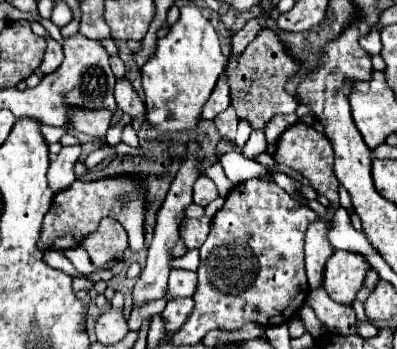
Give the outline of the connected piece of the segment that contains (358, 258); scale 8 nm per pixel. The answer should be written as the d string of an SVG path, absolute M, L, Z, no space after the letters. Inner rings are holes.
M335 250L335 254L325 264L323 288L331 296L331 300L339 304L351 304L355 300L355 294L363 286L367 270L369 264L361 254Z

